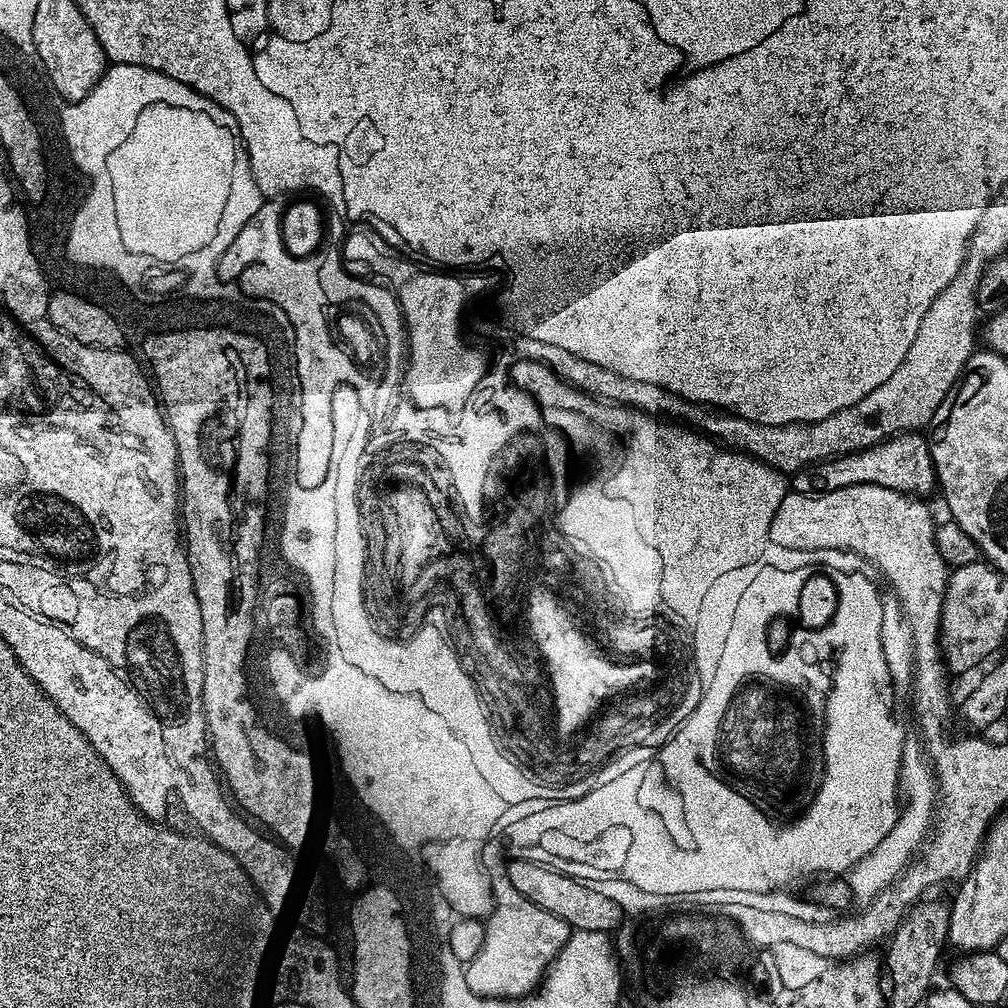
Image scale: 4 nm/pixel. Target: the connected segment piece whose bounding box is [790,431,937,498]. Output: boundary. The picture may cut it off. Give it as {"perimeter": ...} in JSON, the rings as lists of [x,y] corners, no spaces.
{"perimeter":[[[919,431],[902,432],[899,436],[889,436],[880,444],[861,452],[850,452],[847,456],[810,464],[800,469],[790,480],[791,491],[807,496],[818,496],[821,492],[833,492],[859,484],[886,486],[895,492],[907,492],[917,498],[927,497],[927,492],[937,487],[936,471],[927,439]]]}

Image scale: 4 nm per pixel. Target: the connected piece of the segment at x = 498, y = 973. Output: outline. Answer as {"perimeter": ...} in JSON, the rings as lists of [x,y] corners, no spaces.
{"perimeter":[[[512,887],[500,896],[500,904],[504,906],[498,908],[504,908],[504,912],[512,908],[512,916],[516,916],[516,920],[512,920],[512,924],[516,924],[516,948],[481,947],[479,954],[467,961],[462,978],[470,986],[470,990],[480,996],[519,1000],[522,996],[535,993],[540,987],[544,973],[559,952],[568,945],[574,929],[571,924],[550,914],[546,909],[539,908]]]}

